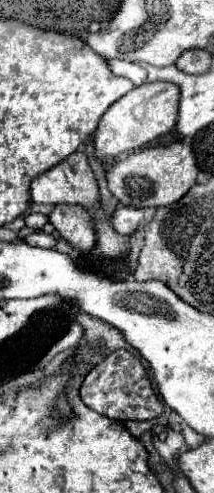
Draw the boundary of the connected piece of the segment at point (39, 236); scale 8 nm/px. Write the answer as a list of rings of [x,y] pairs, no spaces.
[[[33,232],[33,234],[29,234],[29,236],[25,236],[23,238],[27,244],[31,244],[31,246],[39,246],[39,248],[53,248],[55,246],[55,238],[51,236],[51,234],[45,234],[45,232]]]

